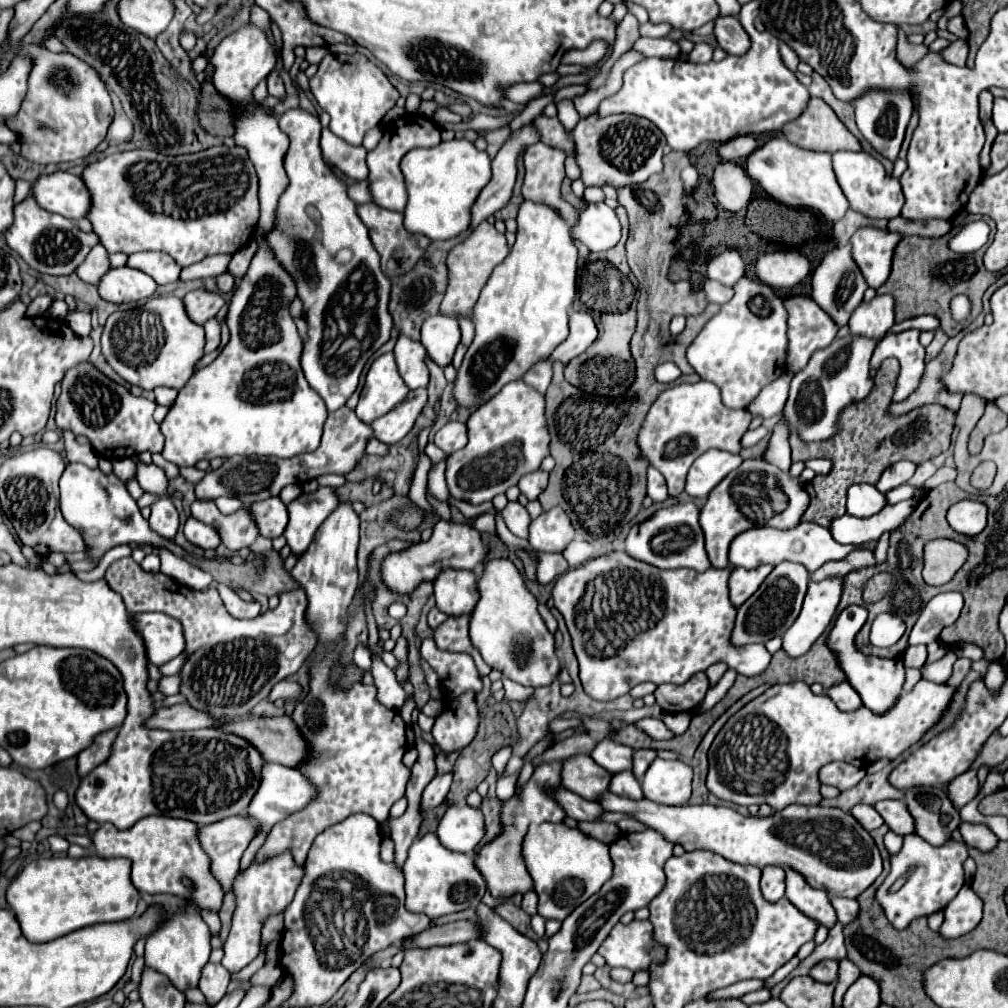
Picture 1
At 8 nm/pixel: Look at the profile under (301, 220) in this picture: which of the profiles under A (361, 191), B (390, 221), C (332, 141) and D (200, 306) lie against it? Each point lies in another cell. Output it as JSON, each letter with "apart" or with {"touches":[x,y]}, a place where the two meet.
{"A":{"touches":[349,196]},"B":{"touches":[371,242]},"C":{"touches":[321,150]},"D":"apart"}

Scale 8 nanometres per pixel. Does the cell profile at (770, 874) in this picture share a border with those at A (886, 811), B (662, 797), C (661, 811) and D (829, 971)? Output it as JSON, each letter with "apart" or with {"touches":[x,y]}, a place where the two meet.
{"A":"apart","B":"apart","C":{"touches":[774,866]},"D":"apart"}

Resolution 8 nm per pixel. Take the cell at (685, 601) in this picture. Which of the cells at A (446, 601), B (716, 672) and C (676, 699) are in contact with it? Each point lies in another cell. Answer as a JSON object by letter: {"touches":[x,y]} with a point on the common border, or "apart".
{"A":"apart","B":{"touches":[717,662]},"C":{"touches":[683,682]}}

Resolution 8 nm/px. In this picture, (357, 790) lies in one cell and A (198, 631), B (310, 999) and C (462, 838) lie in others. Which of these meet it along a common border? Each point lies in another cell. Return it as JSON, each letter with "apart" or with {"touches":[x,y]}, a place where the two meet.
{"A":{"touches":[305,618]},"B":{"touches":[335,824]},"C":"apart"}

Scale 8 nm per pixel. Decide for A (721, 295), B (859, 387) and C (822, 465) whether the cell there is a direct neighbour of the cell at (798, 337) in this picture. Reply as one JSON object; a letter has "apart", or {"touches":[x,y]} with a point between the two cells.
{"A":"apart","B":{"touches":[812,355]},"C":"apart"}

